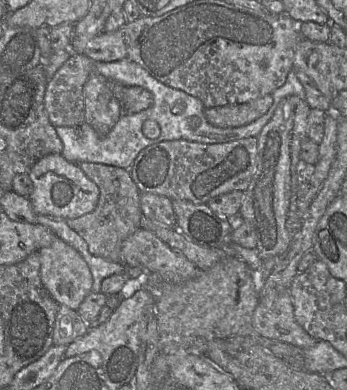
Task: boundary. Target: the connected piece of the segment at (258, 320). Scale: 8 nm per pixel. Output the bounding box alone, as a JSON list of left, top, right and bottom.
[252,290,317,349]

